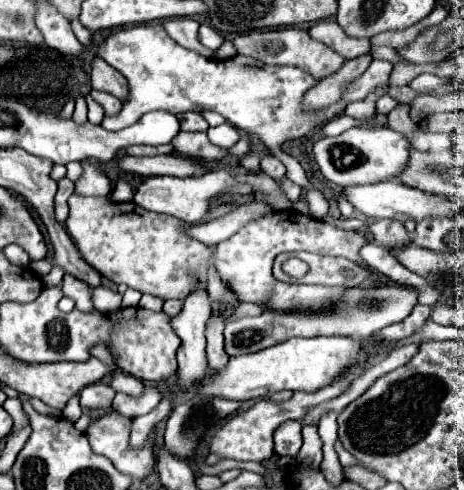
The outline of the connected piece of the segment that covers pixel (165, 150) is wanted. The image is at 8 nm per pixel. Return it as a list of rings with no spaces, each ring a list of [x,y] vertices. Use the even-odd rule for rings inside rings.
[[[132,146],[126,148],[132,156],[158,156],[158,154],[174,154],[174,146]]]

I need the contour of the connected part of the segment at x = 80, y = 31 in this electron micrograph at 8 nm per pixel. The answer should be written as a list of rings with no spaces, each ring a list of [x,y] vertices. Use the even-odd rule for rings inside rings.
[[[72,20],[72,30],[74,30],[76,38],[78,38],[84,46],[90,46],[90,44],[92,44],[92,34],[90,34],[90,30],[86,30],[78,20]]]

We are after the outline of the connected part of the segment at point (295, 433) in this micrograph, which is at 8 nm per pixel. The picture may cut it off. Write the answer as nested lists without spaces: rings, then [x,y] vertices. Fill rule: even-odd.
[[[288,420],[280,424],[274,432],[274,444],[276,444],[276,454],[278,456],[298,456],[298,450],[302,446],[302,434],[300,434],[300,424],[296,420]]]

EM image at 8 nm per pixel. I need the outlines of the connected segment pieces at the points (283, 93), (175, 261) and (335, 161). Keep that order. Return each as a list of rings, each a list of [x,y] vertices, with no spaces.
[[[148,24],[148,26],[134,26],[120,30],[108,36],[98,46],[98,56],[104,58],[112,68],[122,72],[130,84],[130,96],[124,102],[120,114],[106,116],[102,120],[102,128],[106,130],[122,130],[132,126],[140,120],[142,114],[150,110],[168,110],[170,114],[178,112],[204,112],[214,110],[230,120],[236,128],[256,136],[266,144],[270,150],[286,167],[286,176],[292,182],[309,191],[306,200],[309,203],[311,215],[322,218],[328,213],[329,205],[323,194],[314,188],[301,164],[292,156],[281,150],[286,140],[301,138],[316,128],[318,124],[338,116],[348,102],[362,100],[374,88],[386,88],[388,94],[398,100],[400,104],[410,104],[418,92],[410,86],[390,86],[388,78],[394,68],[388,60],[372,60],[368,70],[354,80],[342,100],[332,108],[320,112],[320,116],[300,116],[300,96],[318,80],[314,80],[308,72],[292,66],[250,66],[250,58],[236,55],[228,60],[210,60],[192,50],[182,48],[178,42],[168,38],[168,32],[162,24]]]
[[[74,194],[68,200],[68,204],[70,204],[70,216],[66,218],[66,230],[72,236],[74,244],[78,246],[80,254],[86,258],[86,262],[90,266],[94,266],[102,276],[106,276],[108,280],[112,280],[116,284],[126,284],[134,290],[140,290],[140,292],[152,294],[152,296],[160,296],[164,300],[168,300],[168,298],[184,300],[190,296],[190,292],[196,288],[196,284],[206,286],[208,284],[208,268],[214,266],[220,280],[236,294],[236,298],[240,302],[256,302],[262,308],[274,310],[274,312],[294,312],[294,310],[296,312],[324,312],[324,308],[332,308],[332,304],[336,304],[336,300],[340,300],[340,296],[346,292],[346,288],[278,282],[272,274],[272,264],[278,254],[306,250],[306,252],[328,254],[328,256],[344,256],[344,258],[356,262],[360,268],[370,270],[370,266],[360,256],[360,248],[364,244],[368,244],[368,238],[364,232],[340,230],[322,220],[304,216],[304,214],[296,212],[294,208],[268,212],[262,218],[256,218],[256,220],[248,222],[246,226],[242,226],[228,240],[224,240],[216,246],[208,246],[208,244],[202,244],[186,234],[186,228],[194,226],[194,224],[182,222],[174,216],[160,216],[160,214],[148,212],[134,202],[118,204],[118,202],[110,202],[110,198],[106,198],[106,196],[76,196]]]
[[[350,128],[336,138],[320,138],[314,146],[314,158],[326,180],[346,188],[358,184],[376,184],[384,180],[398,178],[408,166],[410,140],[392,128]]]

